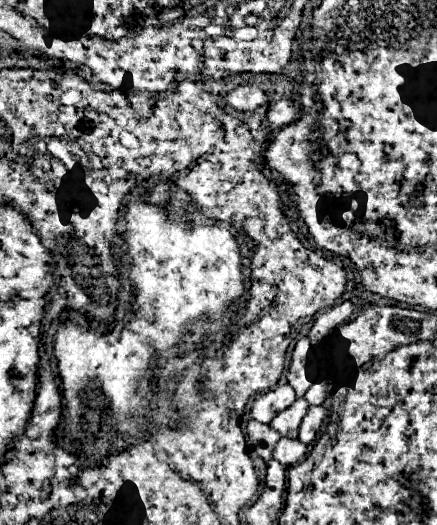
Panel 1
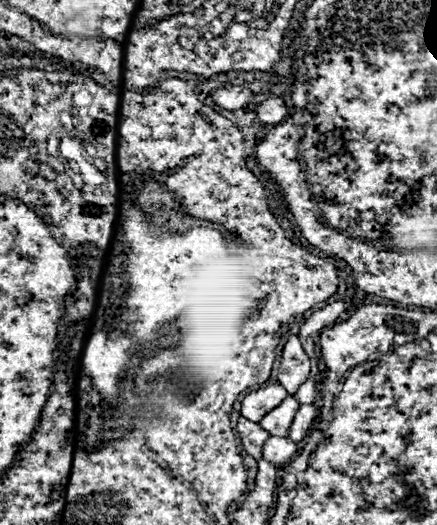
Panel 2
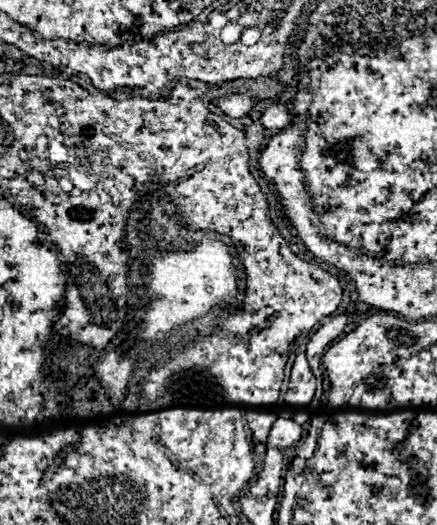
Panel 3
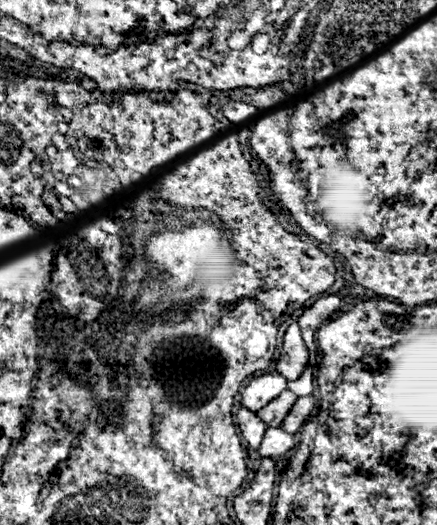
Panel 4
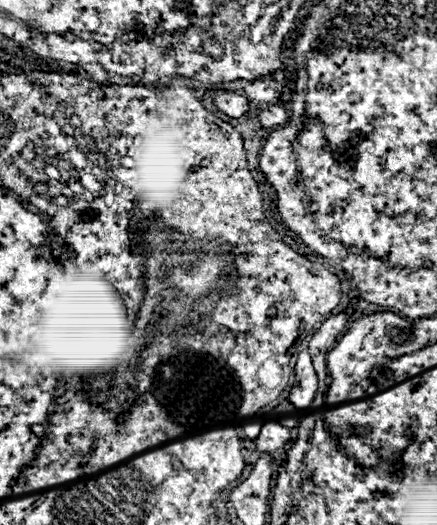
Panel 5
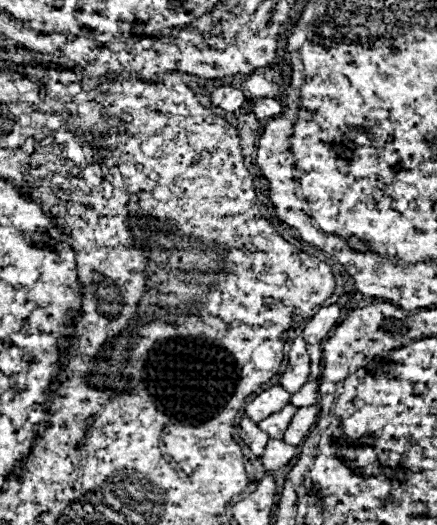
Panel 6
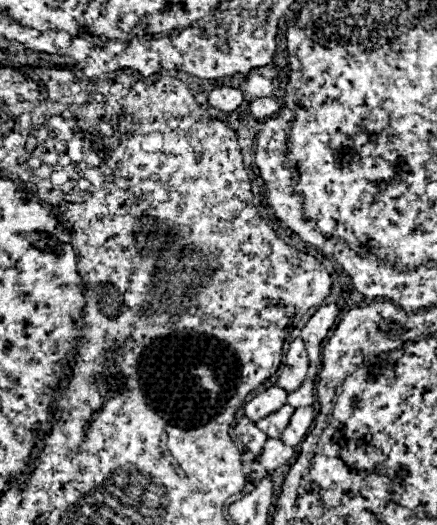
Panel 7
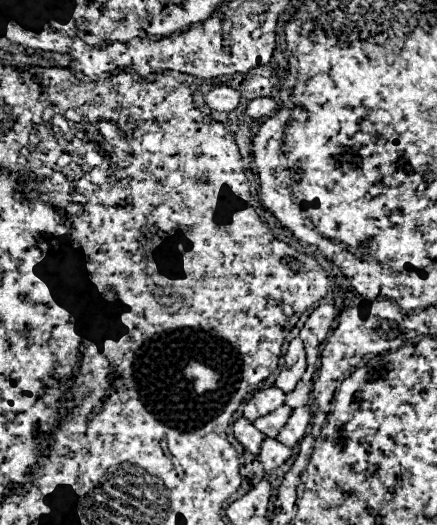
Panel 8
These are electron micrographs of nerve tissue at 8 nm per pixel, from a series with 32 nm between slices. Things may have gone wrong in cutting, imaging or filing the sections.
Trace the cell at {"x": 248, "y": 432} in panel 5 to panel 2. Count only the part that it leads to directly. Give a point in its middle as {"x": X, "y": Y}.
{"x": 254, "y": 437}

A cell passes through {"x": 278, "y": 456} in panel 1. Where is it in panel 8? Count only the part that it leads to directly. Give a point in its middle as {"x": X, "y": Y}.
{"x": 272, "y": 455}

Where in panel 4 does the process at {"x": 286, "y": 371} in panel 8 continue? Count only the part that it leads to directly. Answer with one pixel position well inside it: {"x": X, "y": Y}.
{"x": 295, "y": 355}

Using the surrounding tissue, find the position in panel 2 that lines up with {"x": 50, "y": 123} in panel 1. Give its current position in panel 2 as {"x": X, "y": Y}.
{"x": 62, "y": 125}

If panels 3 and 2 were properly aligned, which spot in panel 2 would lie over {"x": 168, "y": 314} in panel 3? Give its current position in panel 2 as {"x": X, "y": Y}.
{"x": 157, "y": 303}

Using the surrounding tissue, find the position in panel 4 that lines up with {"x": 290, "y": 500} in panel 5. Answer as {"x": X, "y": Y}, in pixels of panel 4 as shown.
{"x": 291, "y": 506}

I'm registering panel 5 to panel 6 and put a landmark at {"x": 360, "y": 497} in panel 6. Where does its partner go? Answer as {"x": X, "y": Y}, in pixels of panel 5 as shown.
{"x": 357, "y": 488}

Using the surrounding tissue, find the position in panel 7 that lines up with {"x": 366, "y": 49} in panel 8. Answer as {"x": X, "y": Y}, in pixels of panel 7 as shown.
{"x": 366, "y": 49}

